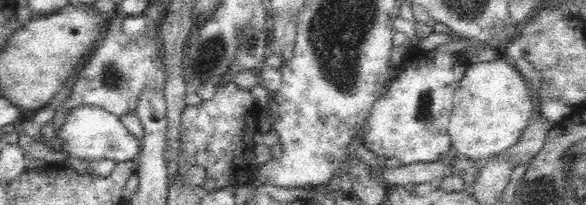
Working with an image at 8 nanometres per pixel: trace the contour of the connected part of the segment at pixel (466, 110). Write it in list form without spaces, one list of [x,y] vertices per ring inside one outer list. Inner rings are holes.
[[[492,59],[488,63],[470,65],[454,95],[454,111],[452,111],[450,125],[448,125],[448,137],[452,141],[452,151],[458,153],[460,161],[478,163],[478,161],[488,161],[490,157],[496,157],[512,149],[512,145],[520,141],[524,129],[530,125],[532,113],[534,113],[532,99],[534,99],[534,91],[530,89],[528,81],[520,75],[520,71],[516,71],[516,67],[510,61]]]

